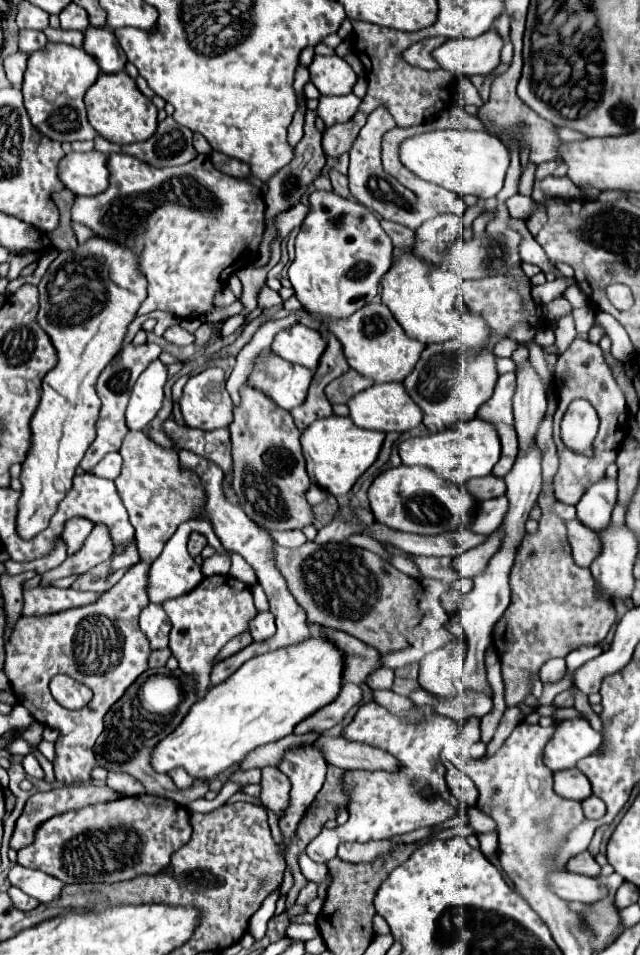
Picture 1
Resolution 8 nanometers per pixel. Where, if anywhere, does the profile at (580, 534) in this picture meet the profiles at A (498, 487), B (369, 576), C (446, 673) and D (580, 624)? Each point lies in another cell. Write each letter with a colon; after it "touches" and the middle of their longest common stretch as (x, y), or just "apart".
A: apart
B: apart
C: apart
D: touches (571, 549)

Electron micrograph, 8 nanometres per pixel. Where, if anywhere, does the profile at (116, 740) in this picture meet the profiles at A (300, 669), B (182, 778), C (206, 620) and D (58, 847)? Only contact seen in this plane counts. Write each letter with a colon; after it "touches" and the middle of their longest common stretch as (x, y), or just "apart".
A: touches (156, 745)
B: touches (179, 787)
C: touches (193, 682)
D: touches (172, 799)

